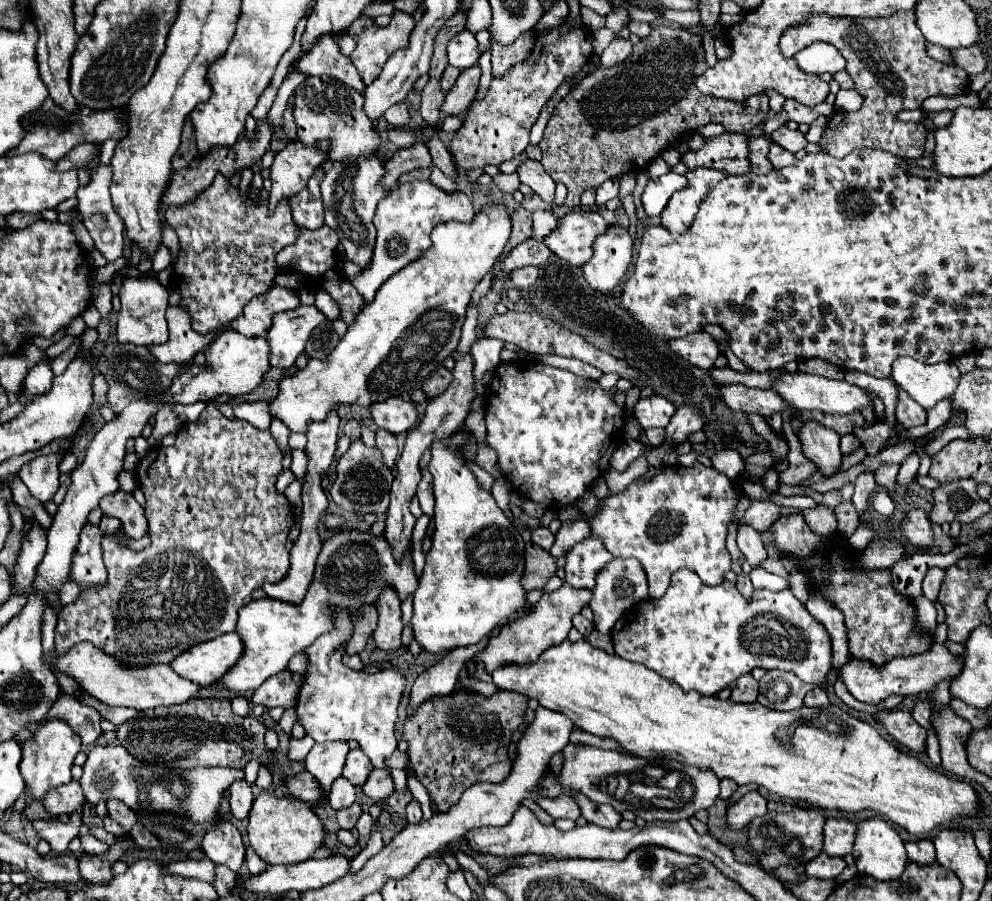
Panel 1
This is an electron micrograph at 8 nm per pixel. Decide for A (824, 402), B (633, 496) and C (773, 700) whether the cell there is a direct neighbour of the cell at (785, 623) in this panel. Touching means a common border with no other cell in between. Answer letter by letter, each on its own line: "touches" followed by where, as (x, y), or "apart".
A: apart
B: touches (692, 571)
C: touches (792, 673)

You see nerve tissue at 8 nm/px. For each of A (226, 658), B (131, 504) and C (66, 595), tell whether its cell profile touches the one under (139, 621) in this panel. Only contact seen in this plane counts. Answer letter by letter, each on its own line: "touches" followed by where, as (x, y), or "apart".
A: touches (200, 643)
B: touches (147, 521)
C: touches (73, 601)

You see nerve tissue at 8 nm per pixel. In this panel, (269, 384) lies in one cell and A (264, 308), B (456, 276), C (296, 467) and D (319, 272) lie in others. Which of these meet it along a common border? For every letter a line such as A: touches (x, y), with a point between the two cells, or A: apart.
A: apart
B: touches (278, 390)
C: apart
D: apart

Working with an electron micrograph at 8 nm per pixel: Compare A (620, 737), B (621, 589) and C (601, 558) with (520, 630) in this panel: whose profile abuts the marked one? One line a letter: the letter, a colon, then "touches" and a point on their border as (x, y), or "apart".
A: touches (517, 662)
B: touches (591, 597)
C: touches (576, 587)

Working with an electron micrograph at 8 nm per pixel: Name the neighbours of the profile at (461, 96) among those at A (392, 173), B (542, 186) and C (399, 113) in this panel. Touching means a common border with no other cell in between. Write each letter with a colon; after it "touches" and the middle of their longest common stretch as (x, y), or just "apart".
A: apart
B: apart
C: apart

